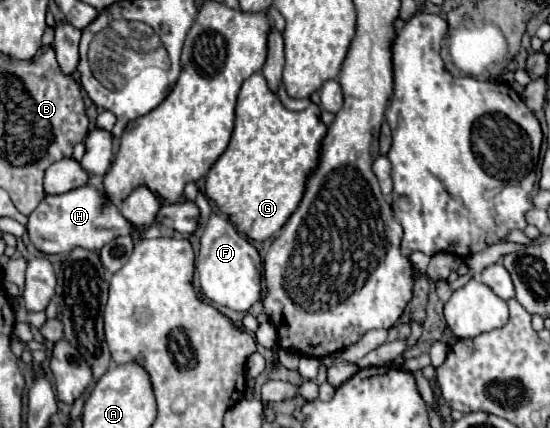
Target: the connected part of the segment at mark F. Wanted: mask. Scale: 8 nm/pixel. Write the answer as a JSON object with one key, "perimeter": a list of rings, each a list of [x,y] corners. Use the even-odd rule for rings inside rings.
{"perimeter":[[[212,214],[200,236],[200,252],[196,256],[196,272],[202,294],[214,304],[234,312],[246,314],[248,308],[260,298],[262,262],[258,250],[244,240],[236,228],[220,214]]]}

